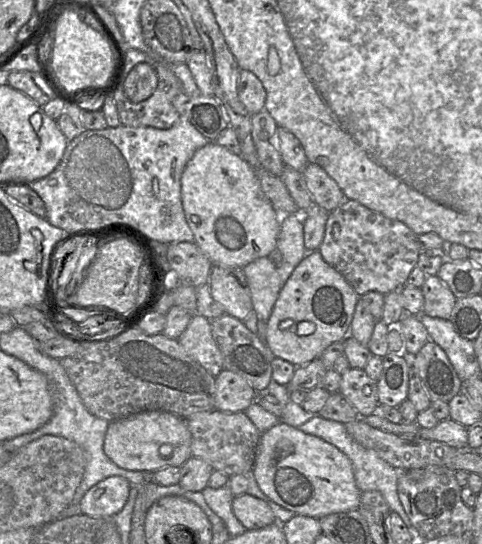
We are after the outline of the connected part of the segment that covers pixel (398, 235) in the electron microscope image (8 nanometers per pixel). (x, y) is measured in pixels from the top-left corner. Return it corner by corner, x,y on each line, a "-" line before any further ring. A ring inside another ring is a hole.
345,200
327,214
324,238
318,248
323,260
339,272
361,297
368,292
383,295
404,287
419,259
418,236
404,223
391,220
353,200

